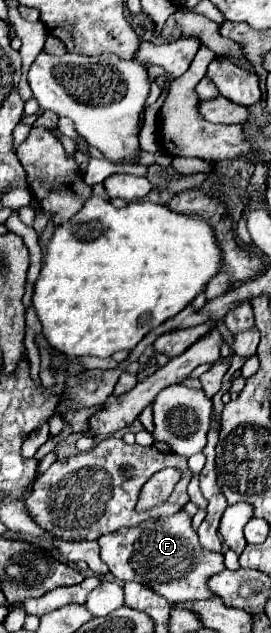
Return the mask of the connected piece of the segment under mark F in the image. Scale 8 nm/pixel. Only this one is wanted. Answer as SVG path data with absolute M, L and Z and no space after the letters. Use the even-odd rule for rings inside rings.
M185 510L175 512L173 516L147 520L135 528L119 528L111 534L99 538L101 558L109 566L109 572L117 580L133 580L163 596L167 602L185 602L185 600L207 600L211 590L207 590L209 576L221 572L223 554L205 552L197 542L197 532L191 526L191 516ZM135 558L135 568L133 568Z

